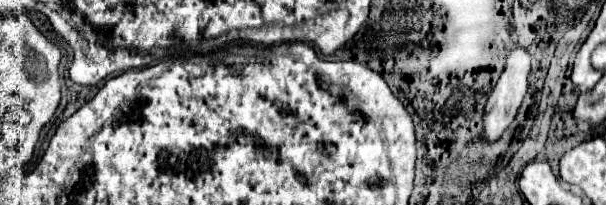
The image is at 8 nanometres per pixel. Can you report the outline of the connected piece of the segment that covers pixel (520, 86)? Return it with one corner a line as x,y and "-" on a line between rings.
514,48
506,56
504,72
488,96
484,114
484,138
486,142
496,142
500,134
514,120
522,98
528,90
530,54
524,48

